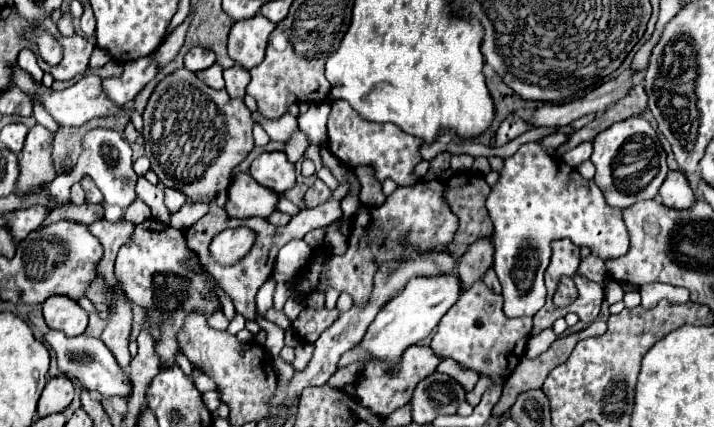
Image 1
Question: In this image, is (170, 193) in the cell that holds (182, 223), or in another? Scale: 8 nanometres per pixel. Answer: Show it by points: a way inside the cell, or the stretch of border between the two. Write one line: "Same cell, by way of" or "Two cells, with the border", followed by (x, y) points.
Two cells, with the border (170, 213), (178, 212), (181, 209), (181, 207), (187, 202)

